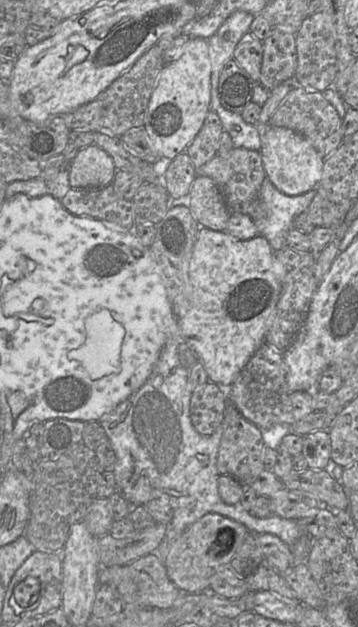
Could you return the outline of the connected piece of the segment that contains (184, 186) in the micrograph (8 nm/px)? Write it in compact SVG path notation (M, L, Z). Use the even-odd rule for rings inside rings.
M186 153L178 154L172 159L164 176L165 189L170 198L186 198L196 175L197 171Z

